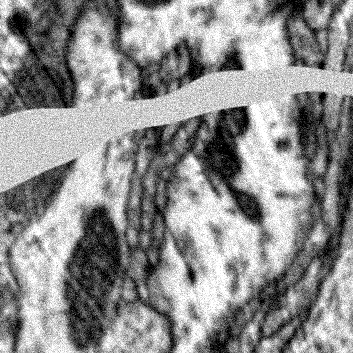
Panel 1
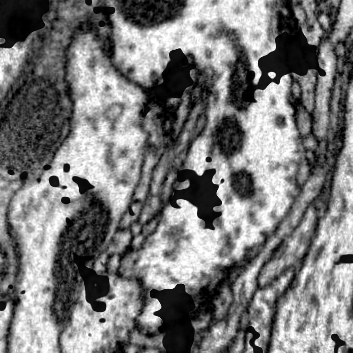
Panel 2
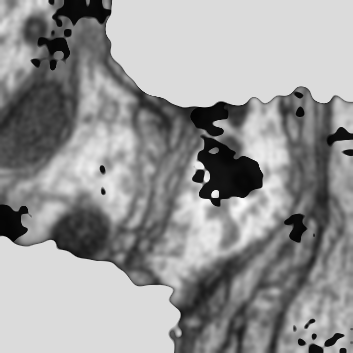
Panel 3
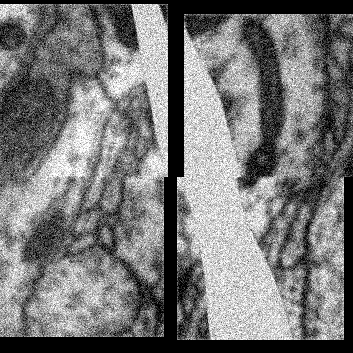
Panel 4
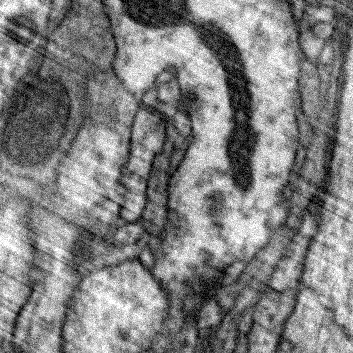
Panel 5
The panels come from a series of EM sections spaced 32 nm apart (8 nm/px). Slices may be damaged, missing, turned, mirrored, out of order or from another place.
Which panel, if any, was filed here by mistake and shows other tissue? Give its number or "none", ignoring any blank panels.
none

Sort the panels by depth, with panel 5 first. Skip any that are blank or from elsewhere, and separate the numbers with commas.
5, 4, 3, 2, 1

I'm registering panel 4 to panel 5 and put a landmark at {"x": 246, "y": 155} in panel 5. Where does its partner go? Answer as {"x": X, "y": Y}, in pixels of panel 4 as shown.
{"x": 267, "y": 174}

